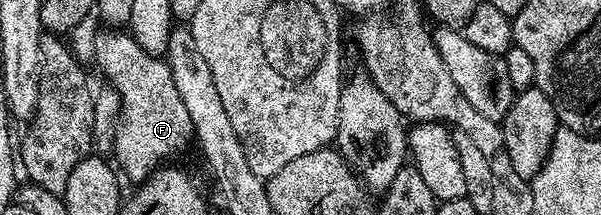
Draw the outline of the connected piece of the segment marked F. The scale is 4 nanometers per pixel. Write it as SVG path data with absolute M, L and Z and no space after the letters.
M110 27L105 30L107 33L98 33L94 37L94 57L98 60L98 65L102 68L102 73L107 77L109 88L114 89L118 93L118 108L120 110L118 115L118 120L112 130L112 142L114 141L114 157L113 160L117 162L120 166L122 164L121 172L124 174L126 172L126 177L133 183L141 183L154 172L155 169L159 168L160 163L165 157L174 157L177 153L182 153L186 148L191 147L192 142L195 140L194 129L192 119L188 117L188 110L184 107L184 102L180 99L180 94L176 91L176 85L172 79L172 71L169 70L167 62L163 60L162 57L157 57L156 55L148 55L148 51L144 51L144 47L140 47L140 43L136 43L136 39L130 36L129 32L119 31L117 28Z

